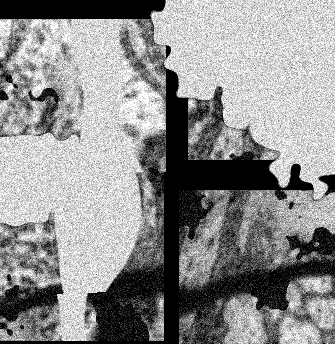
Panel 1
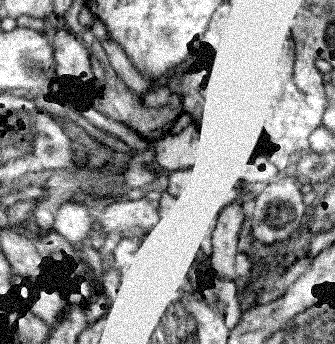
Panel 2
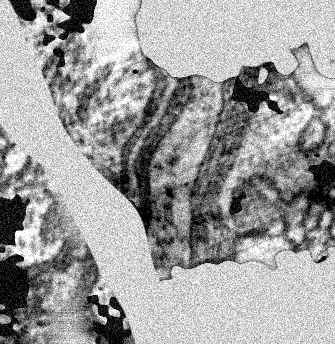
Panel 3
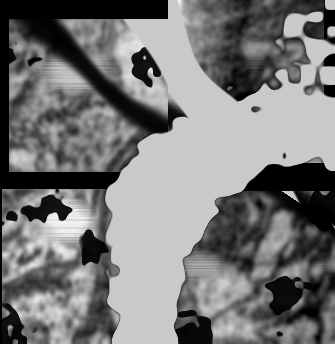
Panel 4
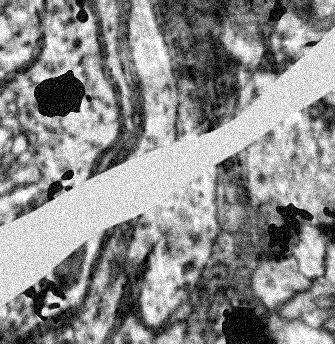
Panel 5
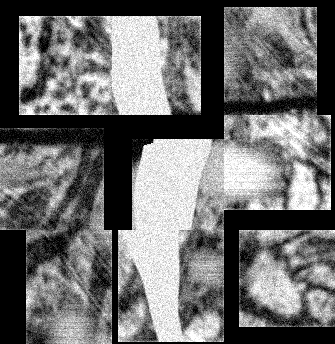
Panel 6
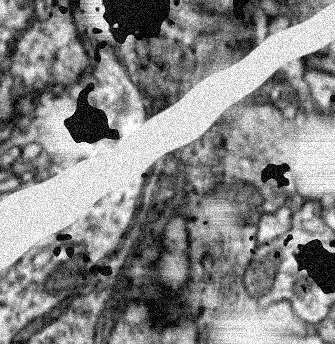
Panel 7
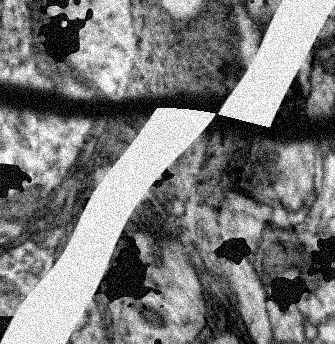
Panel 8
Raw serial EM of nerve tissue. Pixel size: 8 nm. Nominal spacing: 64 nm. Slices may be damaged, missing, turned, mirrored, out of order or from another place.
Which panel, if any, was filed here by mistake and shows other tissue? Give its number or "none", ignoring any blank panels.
2

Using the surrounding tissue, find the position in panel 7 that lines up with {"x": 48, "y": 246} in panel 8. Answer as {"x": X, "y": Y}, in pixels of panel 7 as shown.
{"x": 83, "y": 322}

